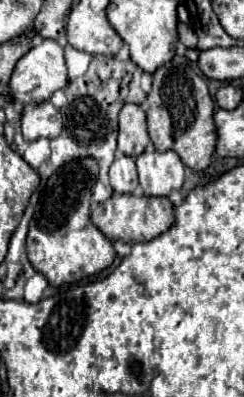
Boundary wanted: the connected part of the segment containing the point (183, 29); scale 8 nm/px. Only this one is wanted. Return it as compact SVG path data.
M179 22L179 24L177 24L177 32L179 32L179 40L183 42L183 46L187 46L187 48L195 48L195 44L197 44L197 36L195 36L195 32L193 32L187 24Z

